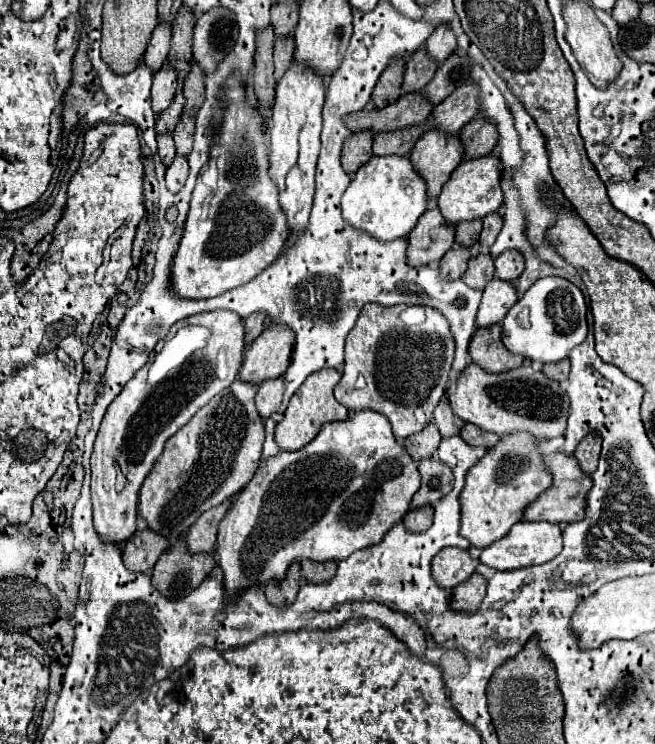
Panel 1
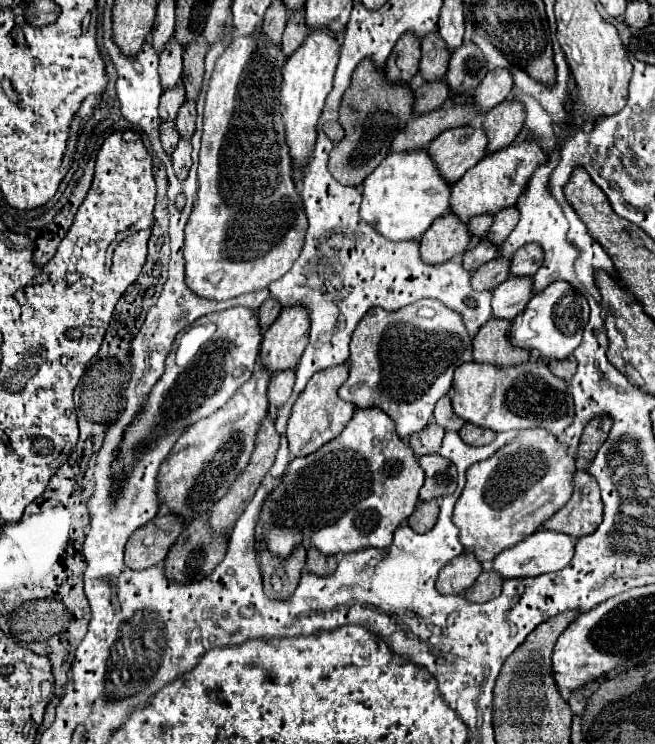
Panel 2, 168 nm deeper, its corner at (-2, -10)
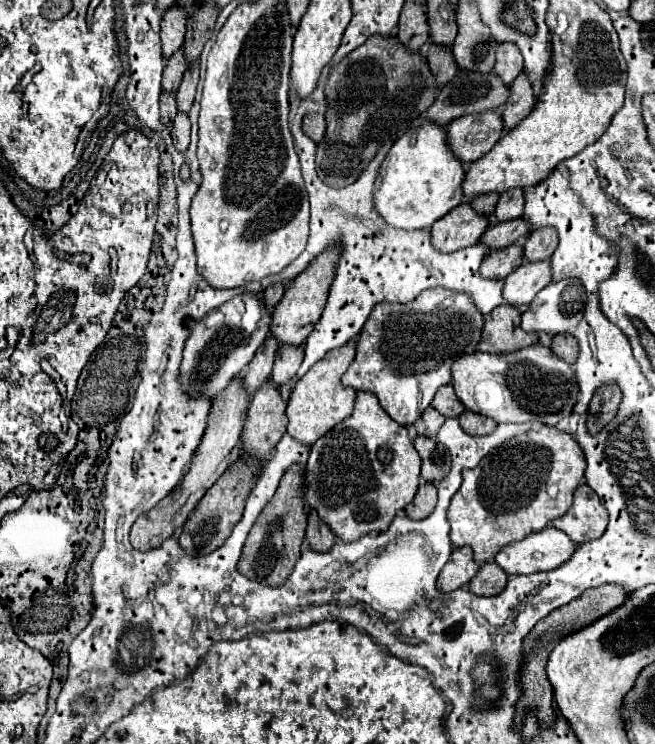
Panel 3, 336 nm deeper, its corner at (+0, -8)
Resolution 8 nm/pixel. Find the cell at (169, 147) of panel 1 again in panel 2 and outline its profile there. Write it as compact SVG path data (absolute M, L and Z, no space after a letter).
M163 127L161 129L161 145L163 145L163 151L167 155L173 153L173 147L177 145L177 141L179 141L179 133L173 127Z

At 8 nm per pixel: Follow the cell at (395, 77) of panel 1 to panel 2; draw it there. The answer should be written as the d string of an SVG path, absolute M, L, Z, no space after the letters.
M403 35L387 59L385 77L393 85L395 83L409 85L409 81L419 71L419 59L421 59L421 41L417 41L413 35Z

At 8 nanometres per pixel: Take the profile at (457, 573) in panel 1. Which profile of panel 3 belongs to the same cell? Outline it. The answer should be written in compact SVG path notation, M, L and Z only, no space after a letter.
M469 547L453 549L449 561L445 563L445 567L439 573L437 589L455 591L455 589L467 585L475 577L477 569L479 569L479 565L473 559L473 549L469 549Z

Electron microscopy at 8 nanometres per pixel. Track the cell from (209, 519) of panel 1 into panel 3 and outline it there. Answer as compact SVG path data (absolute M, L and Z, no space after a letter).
M269 377L253 395L245 429L243 429L243 453L255 455L261 461L271 457L271 449L279 443L287 429L287 403L279 395L279 387Z

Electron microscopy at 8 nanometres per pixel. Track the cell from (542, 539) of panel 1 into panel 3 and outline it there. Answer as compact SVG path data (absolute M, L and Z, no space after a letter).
M549 525L519 543L505 545L495 555L495 561L509 575L531 575L561 567L575 549L575 543L563 531Z

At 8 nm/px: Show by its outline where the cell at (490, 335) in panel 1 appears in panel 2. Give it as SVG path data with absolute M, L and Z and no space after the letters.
M489 319L479 333L473 339L473 361L477 363L493 363L495 367L515 367L529 359L529 351L523 351L519 347L511 347L507 335L509 335L509 321L505 319Z

